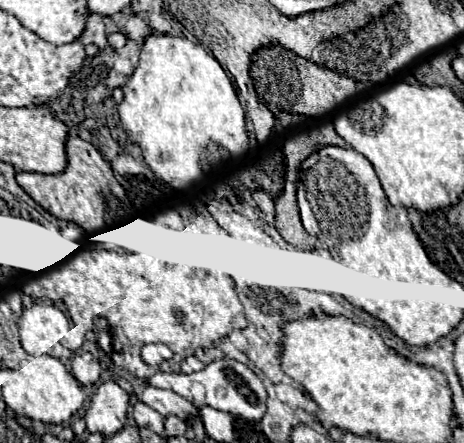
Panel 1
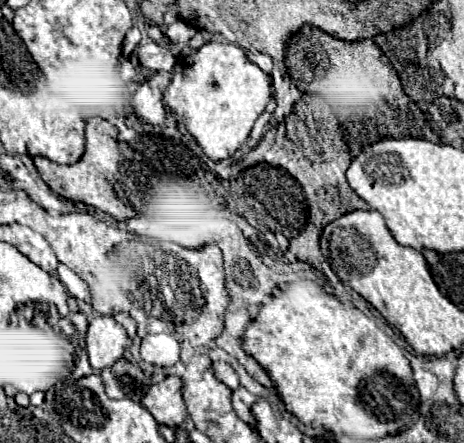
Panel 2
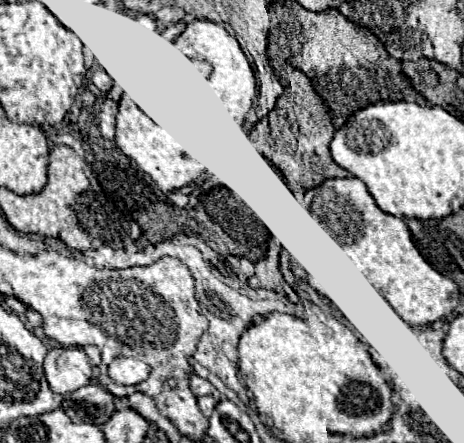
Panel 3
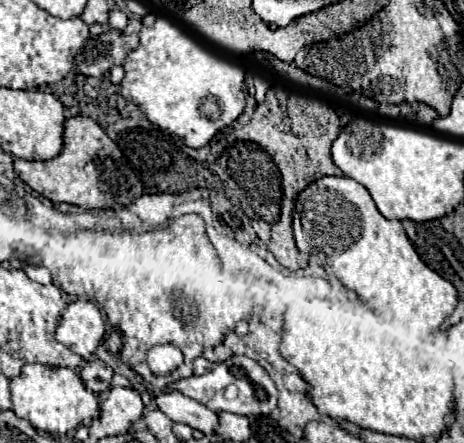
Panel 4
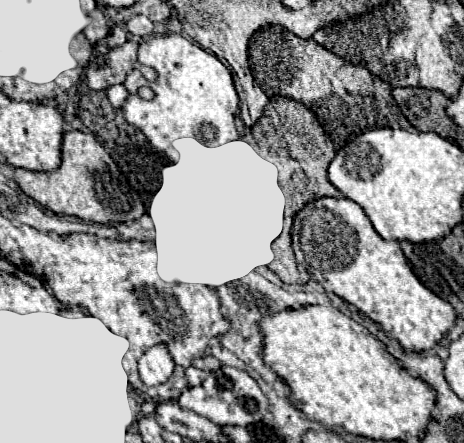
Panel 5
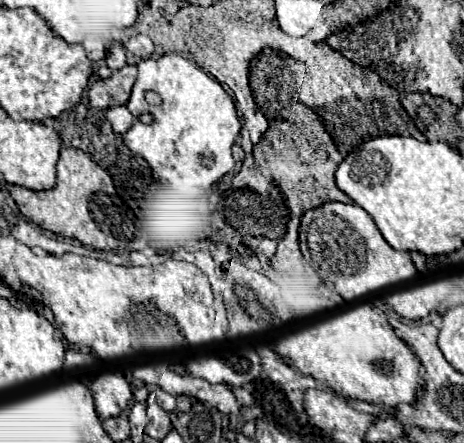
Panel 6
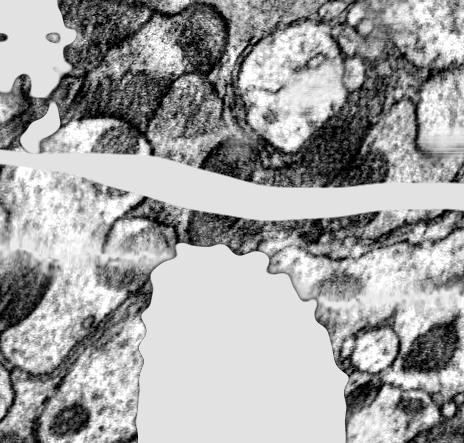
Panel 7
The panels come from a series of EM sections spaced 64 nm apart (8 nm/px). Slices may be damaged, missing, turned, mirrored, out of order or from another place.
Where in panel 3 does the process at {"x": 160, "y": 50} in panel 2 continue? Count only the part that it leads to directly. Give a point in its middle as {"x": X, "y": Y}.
{"x": 102, "y": 81}

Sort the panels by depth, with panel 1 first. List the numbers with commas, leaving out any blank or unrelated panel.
1, 4, 5, 6, 7, 3, 2

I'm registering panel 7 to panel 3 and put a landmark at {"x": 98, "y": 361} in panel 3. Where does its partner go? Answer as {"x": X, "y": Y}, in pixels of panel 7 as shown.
{"x": 344, "y": 351}

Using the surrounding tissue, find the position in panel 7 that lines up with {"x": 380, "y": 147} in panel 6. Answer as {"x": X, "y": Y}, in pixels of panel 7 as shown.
{"x": 103, "y": 126}

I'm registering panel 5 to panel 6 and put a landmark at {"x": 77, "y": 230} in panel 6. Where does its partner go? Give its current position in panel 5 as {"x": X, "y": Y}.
{"x": 77, "y": 207}

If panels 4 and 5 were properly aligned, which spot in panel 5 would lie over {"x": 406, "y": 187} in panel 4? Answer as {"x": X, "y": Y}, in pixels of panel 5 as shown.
{"x": 404, "y": 208}

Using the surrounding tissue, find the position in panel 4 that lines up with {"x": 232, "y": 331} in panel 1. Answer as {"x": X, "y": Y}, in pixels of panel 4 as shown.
{"x": 242, "y": 325}

